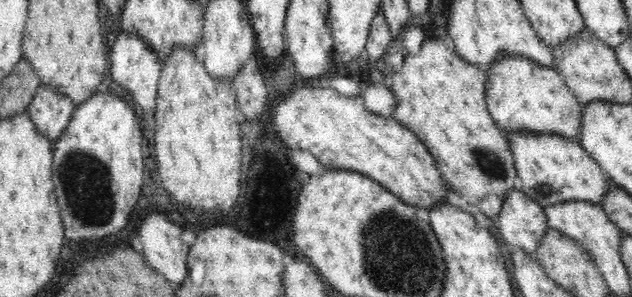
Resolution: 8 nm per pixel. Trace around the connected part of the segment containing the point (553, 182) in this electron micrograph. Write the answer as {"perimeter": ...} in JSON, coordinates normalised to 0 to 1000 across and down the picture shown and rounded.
{"perimeter":[[[847,444],[797,451],[815,525],[815,566],[821,593],[818,633],[858,697],[899,673],[949,687],[970,633],[972,620],[913,471]]]}

